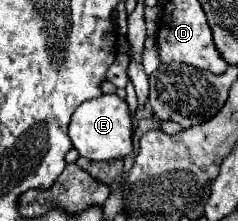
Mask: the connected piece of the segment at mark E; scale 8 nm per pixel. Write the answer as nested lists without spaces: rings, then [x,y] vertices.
[[[102,94],[100,98],[80,104],[70,120],[70,140],[78,154],[88,160],[114,160],[132,154],[132,116],[126,100],[116,94]]]

